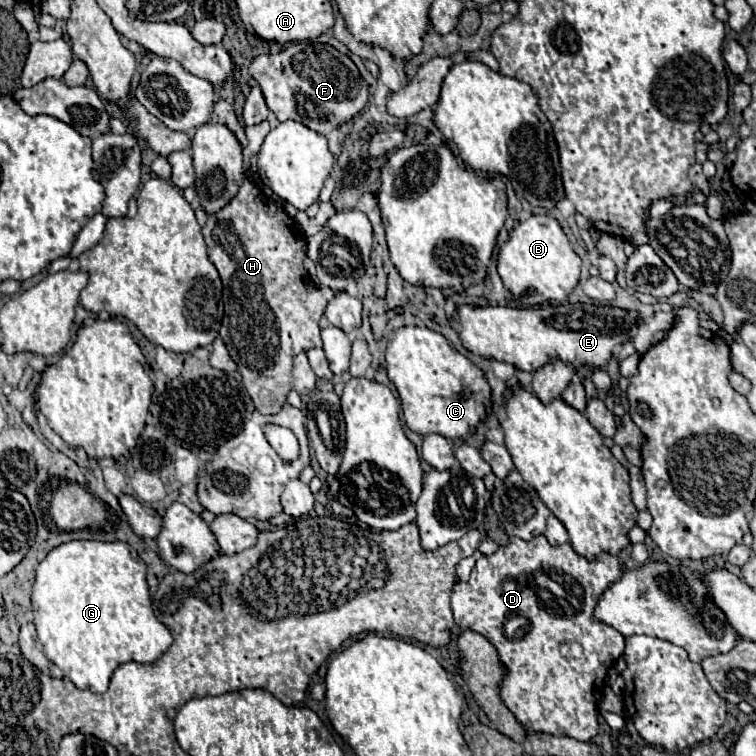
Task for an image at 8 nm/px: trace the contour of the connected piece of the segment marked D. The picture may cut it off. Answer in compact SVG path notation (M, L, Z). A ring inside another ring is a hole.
M535 536L533 540L525 542L521 538L511 538L511 542L507 546L501 546L499 552L495 552L493 556L481 556L473 570L471 570L471 576L467 582L461 582L455 578L455 584L453 584L453 590L451 590L451 610L453 610L453 618L455 618L455 624L461 628L461 630L475 630L479 634L483 634L499 652L499 658L503 662L503 666L507 668L507 676L501 684L501 698L503 702L507 704L507 708L517 716L517 720L521 724L525 724L527 730L535 730L535 732L543 732L543 734L551 734L551 736L569 736L569 738L577 738L577 740L591 740L595 734L597 734L597 706L599 706L599 700L601 700L601 694L603 694L603 686L605 686L605 678L607 678L607 672L609 668L613 668L613 664L617 662L617 658L623 654L625 650L625 638L613 630L611 626L605 626L605 624L599 624L599 622L593 622L593 608L599 600L599 596L603 594L605 588L609 588L613 582L617 582L621 578L623 570L621 570L621 564L619 564L619 558L611 556L611 554L599 554L595 560L587 560L583 556L579 556L571 544L563 544L563 546L551 546L547 542L545 536ZM567 642L577 642L581 648L583 648L583 654L577 654L573 658L567 658L561 654L561 646L567 644Z

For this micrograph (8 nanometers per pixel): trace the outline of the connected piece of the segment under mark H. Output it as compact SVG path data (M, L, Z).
M245 174L245 178L243 178L243 184L239 186L237 194L235 194L233 200L229 202L229 206L223 206L217 214L209 214L207 224L201 228L201 232L203 232L205 244L207 244L207 248L209 248L209 260L215 264L215 268L219 270L221 280L223 280L225 316L223 316L223 322L221 322L221 338L223 338L223 342L225 342L225 346L227 346L231 358L235 360L237 370L241 372L243 386L247 388L249 396L253 398L255 408L257 408L259 412L263 412L263 414L275 414L275 412L279 412L281 406L285 404L287 392L289 392L289 388L291 388L293 358L295 358L299 352L307 352L307 350L313 348L313 346L321 346L321 336L319 336L319 326L317 326L317 324L319 324L319 318L321 318L323 312L325 312L327 300L325 300L321 288L317 288L317 286L311 282L311 278L309 278L309 274L307 274L307 270L305 270L305 266L303 266L303 258L305 258L305 252L307 252L307 250L305 250L305 234L303 234L301 226L299 226L283 208L275 206L275 202L271 202L271 200L267 200L267 198L263 196L263 192L259 190L259 186L257 186L247 174Z

